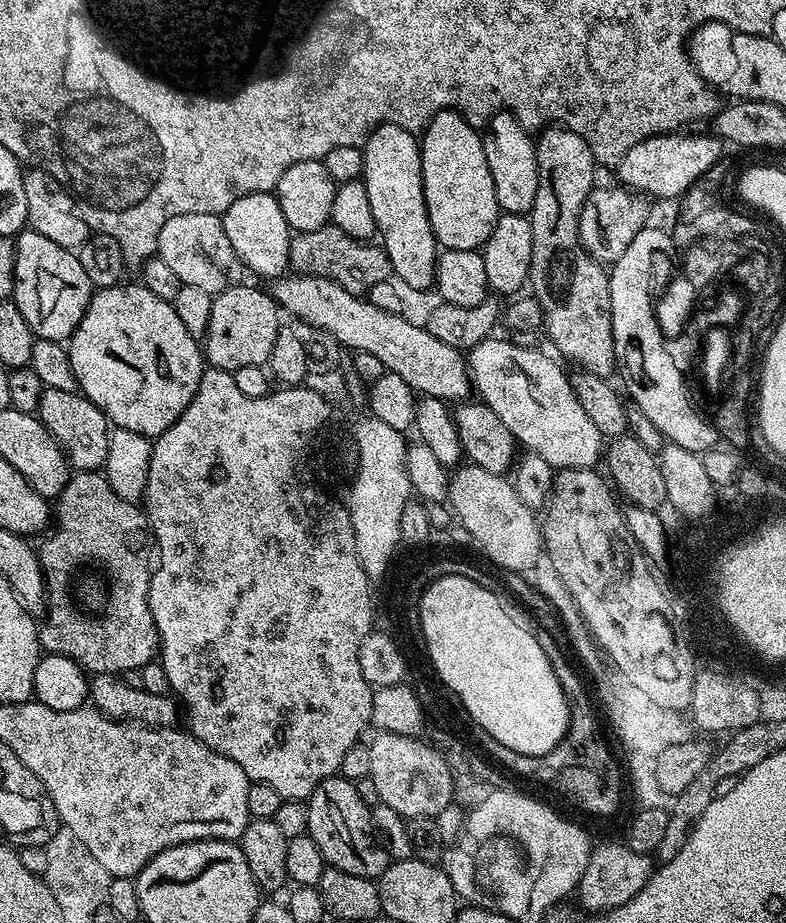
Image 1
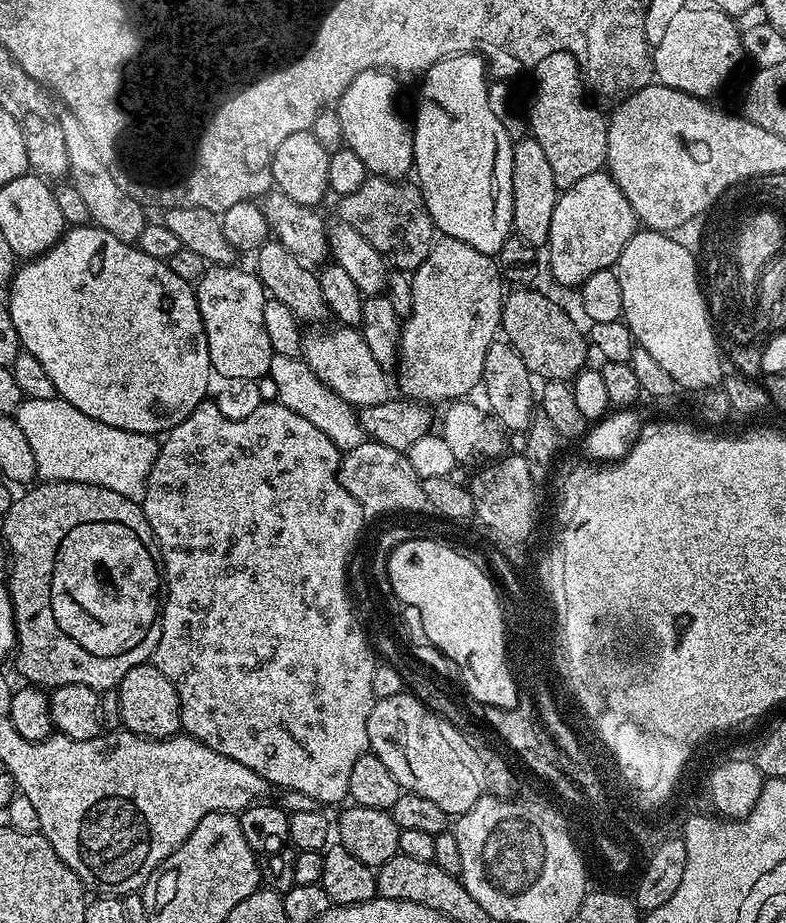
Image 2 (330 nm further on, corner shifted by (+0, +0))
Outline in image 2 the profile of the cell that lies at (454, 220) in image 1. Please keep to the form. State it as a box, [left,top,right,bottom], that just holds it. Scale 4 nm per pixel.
[412,52,513,257]

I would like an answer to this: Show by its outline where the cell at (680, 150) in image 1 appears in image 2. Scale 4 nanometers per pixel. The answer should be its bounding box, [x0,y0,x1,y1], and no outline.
[546,170,637,289]

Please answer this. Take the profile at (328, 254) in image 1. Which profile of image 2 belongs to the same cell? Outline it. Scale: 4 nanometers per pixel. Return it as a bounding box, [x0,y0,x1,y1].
[338,175,434,274]

